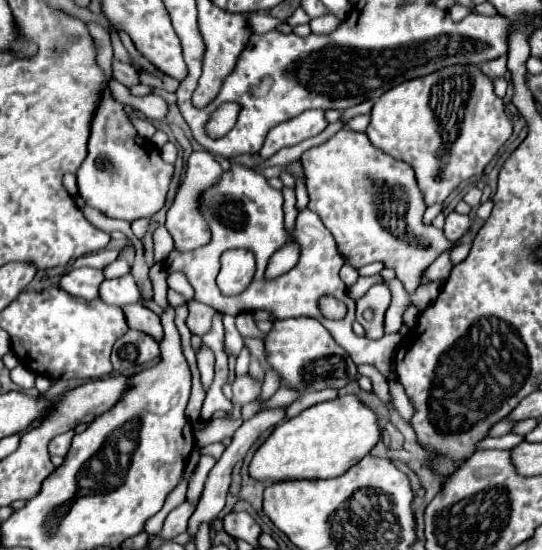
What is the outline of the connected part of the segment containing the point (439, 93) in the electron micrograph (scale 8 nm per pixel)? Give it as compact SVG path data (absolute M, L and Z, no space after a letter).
M448 66L438 74L414 78L382 94L382 98L378 98L372 108L372 120L368 124L366 134L370 142L382 152L390 154L396 160L408 162L414 168L426 204L432 206L434 202L444 202L462 182L484 172L494 154L512 136L512 122L504 112L502 98L494 94L492 80L484 76L478 66Z

